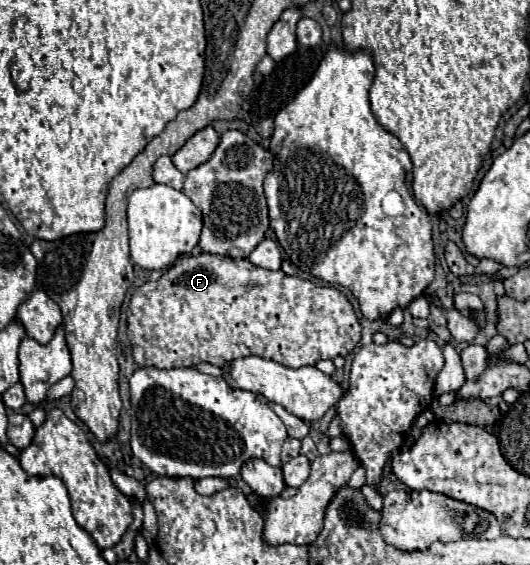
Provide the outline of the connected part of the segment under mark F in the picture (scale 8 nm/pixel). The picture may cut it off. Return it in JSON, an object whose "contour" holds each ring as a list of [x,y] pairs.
{"contour":[[[197,253],[197,255],[185,255],[179,257],[177,263],[173,263],[157,281],[147,281],[141,287],[135,289],[131,295],[130,304],[127,311],[127,337],[131,341],[131,351],[133,359],[139,367],[155,367],[155,369],[173,369],[173,367],[193,367],[197,363],[211,363],[211,365],[229,365],[231,361],[239,357],[249,357],[249,355],[259,355],[263,359],[273,359],[285,367],[305,367],[305,365],[315,365],[321,359],[333,359],[337,355],[345,357],[361,339],[361,325],[355,317],[355,311],[347,297],[337,291],[335,287],[319,287],[313,281],[305,281],[299,277],[289,277],[283,271],[269,271],[253,265],[249,259],[231,259],[231,257],[221,257],[221,255],[209,255],[209,253]]]}

